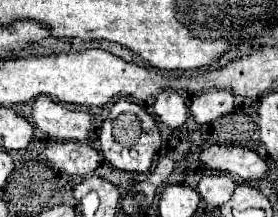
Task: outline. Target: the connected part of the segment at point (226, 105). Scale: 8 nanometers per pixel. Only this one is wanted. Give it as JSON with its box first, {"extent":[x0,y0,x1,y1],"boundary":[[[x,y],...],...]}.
{"extent":[190,91,234,123],"boundary":[[[208,91],[192,97],[190,113],[196,123],[210,123],[234,109],[234,95],[230,91]]]}

